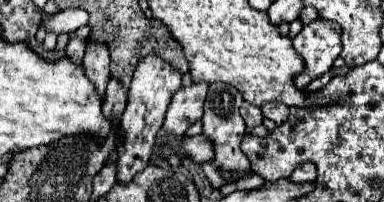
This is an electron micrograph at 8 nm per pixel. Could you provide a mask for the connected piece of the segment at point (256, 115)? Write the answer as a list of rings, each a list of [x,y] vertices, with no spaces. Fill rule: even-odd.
[[[242,103],[242,107],[240,107],[240,115],[242,115],[242,119],[246,121],[246,127],[248,127],[248,131],[252,131],[254,127],[258,127],[258,125],[262,125],[262,111],[260,111],[260,107],[256,107],[256,105],[250,105],[250,103]]]

